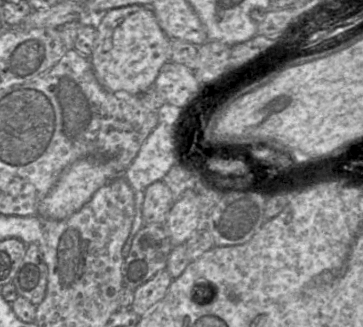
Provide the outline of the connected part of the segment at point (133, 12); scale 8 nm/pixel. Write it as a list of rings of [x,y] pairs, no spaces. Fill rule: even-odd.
[[[133,4],[91,18],[96,29],[95,48],[89,58],[99,83],[113,93],[139,95],[154,86],[161,67],[171,57],[171,40],[160,28],[150,6]]]

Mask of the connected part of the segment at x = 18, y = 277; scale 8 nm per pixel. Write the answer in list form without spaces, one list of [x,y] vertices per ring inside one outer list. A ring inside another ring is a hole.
[[[38,243],[27,244],[21,266],[12,280],[20,297],[38,306],[45,298],[48,267]]]

